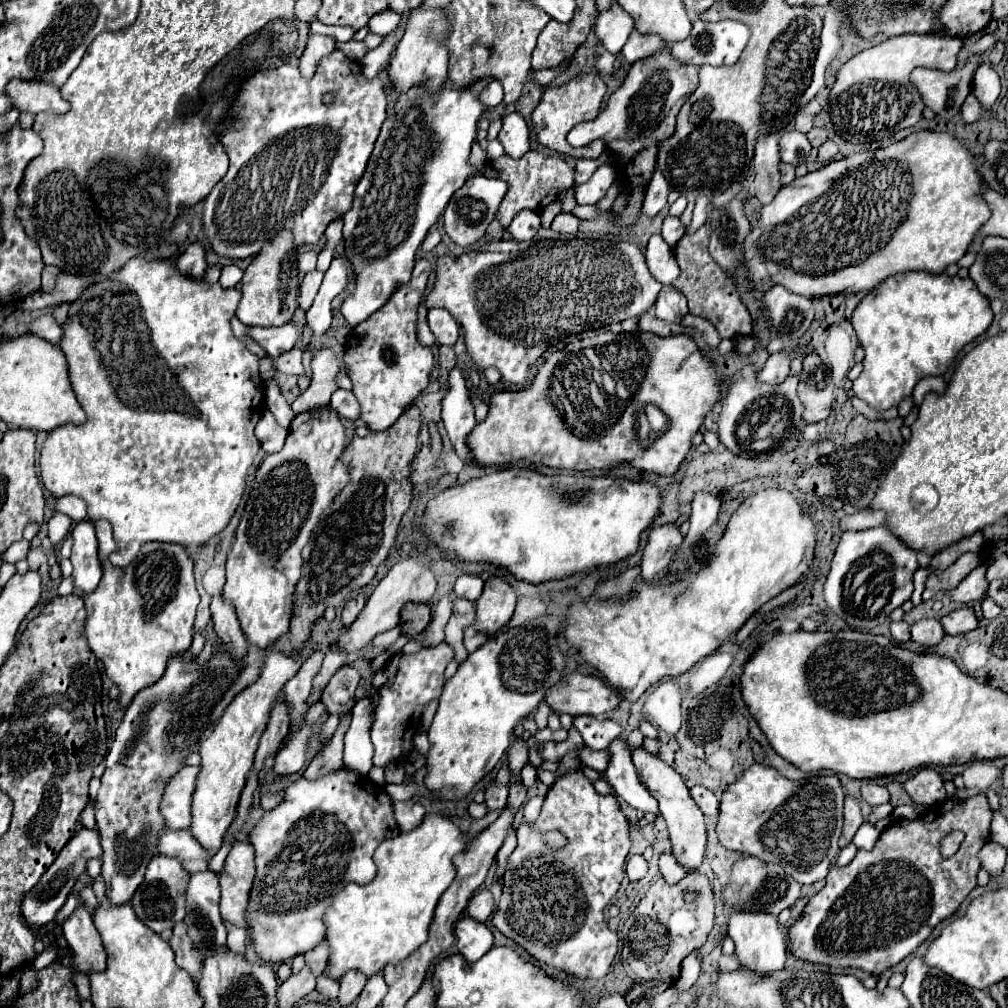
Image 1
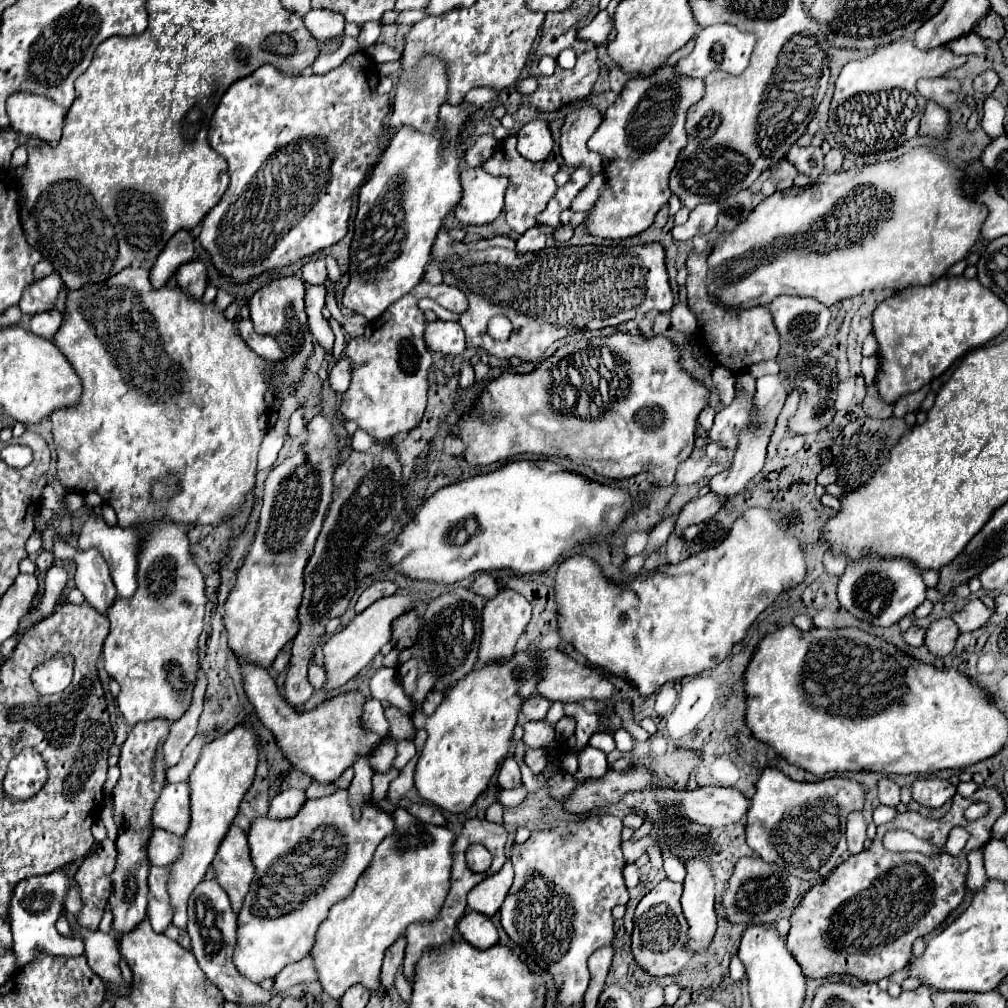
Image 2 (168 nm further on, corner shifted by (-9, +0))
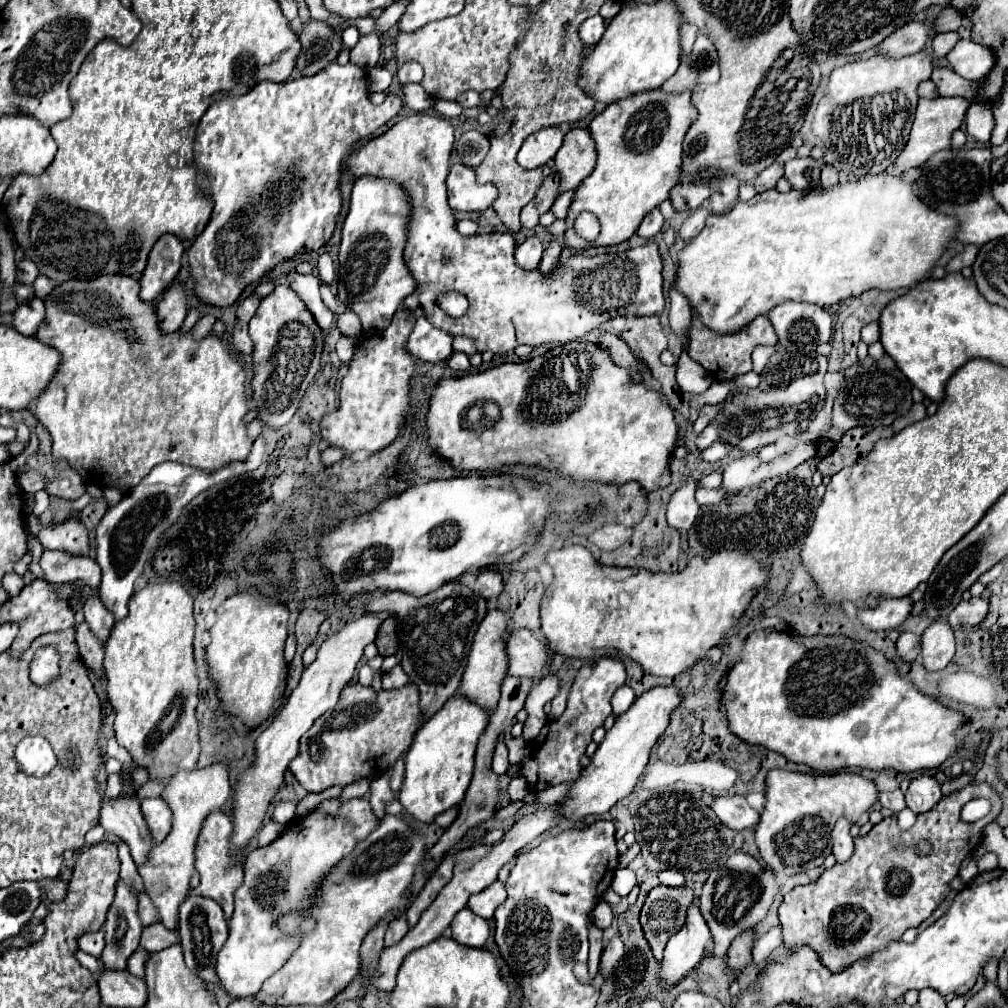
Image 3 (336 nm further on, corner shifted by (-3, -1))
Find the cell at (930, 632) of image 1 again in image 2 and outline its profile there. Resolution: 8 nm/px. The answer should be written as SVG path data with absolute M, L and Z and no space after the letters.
M950 617L934 621L926 631L926 647L932 655L944 657L954 649L958 637L958 627Z

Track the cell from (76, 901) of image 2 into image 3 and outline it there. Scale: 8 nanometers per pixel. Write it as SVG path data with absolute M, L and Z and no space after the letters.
M54 878L54 880L40 880L40 902L56 902L60 898L66 896L66 886L68 882L62 878Z

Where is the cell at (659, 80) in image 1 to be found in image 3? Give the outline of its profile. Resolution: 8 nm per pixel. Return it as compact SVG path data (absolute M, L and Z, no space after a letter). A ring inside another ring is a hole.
M652 90L606 106L606 110L590 122L598 162L594 172L576 188L568 208L564 248L586 250L590 246L612 246L632 238L642 218L664 202L670 188L678 184L682 142L696 116L698 110L690 102L690 92L666 94L662 90ZM584 210L596 214L602 226L600 236L594 242L586 242L574 232L574 220Z

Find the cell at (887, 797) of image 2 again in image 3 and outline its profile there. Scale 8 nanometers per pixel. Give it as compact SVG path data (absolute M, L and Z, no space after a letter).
M898 788L894 792L880 792L880 804L884 808L890 808L894 814L902 812L906 808L906 798L904 798L904 792Z

